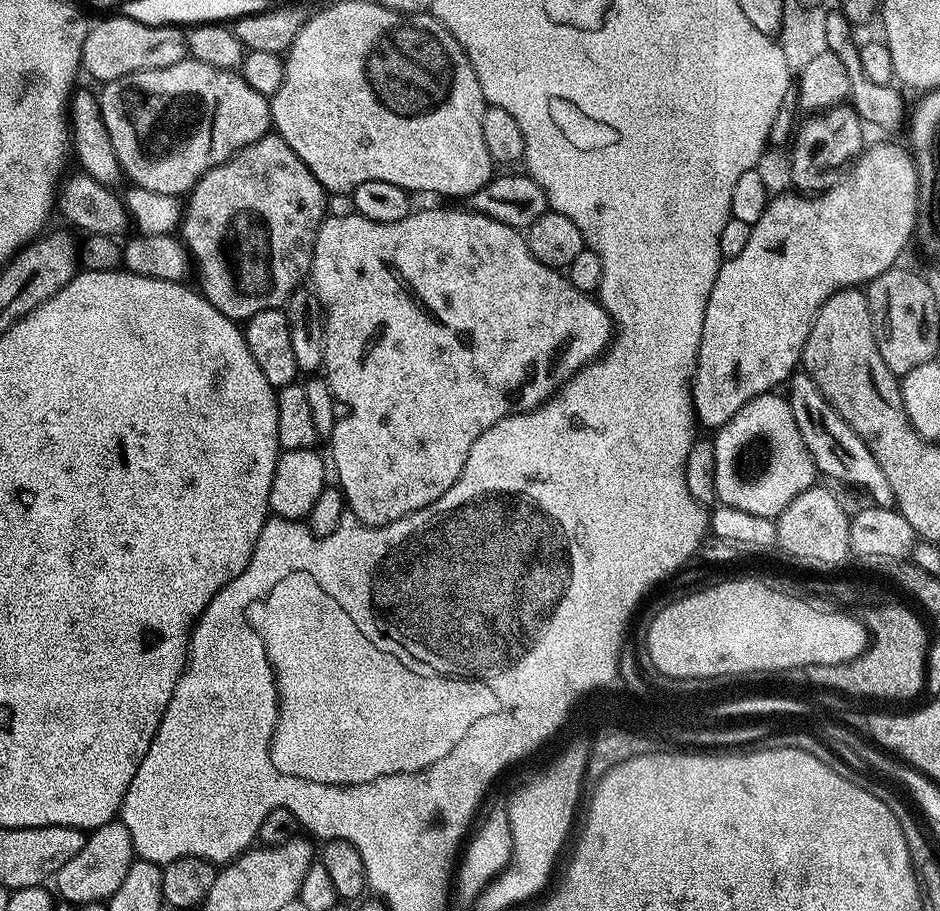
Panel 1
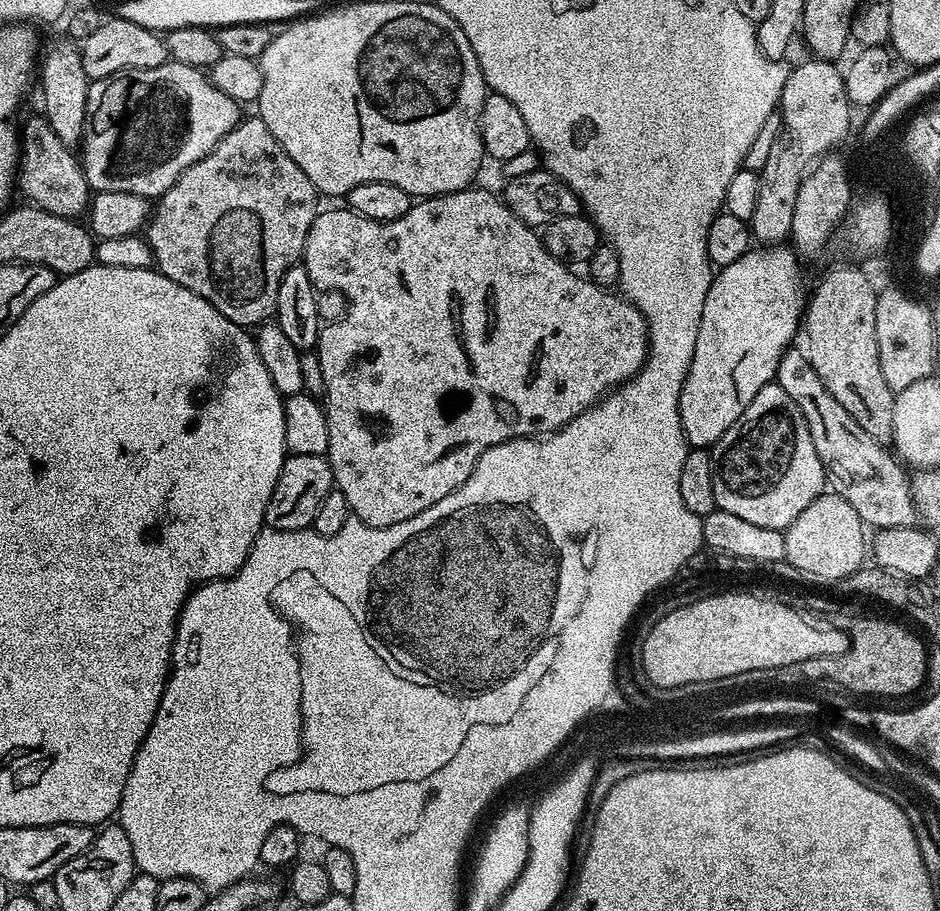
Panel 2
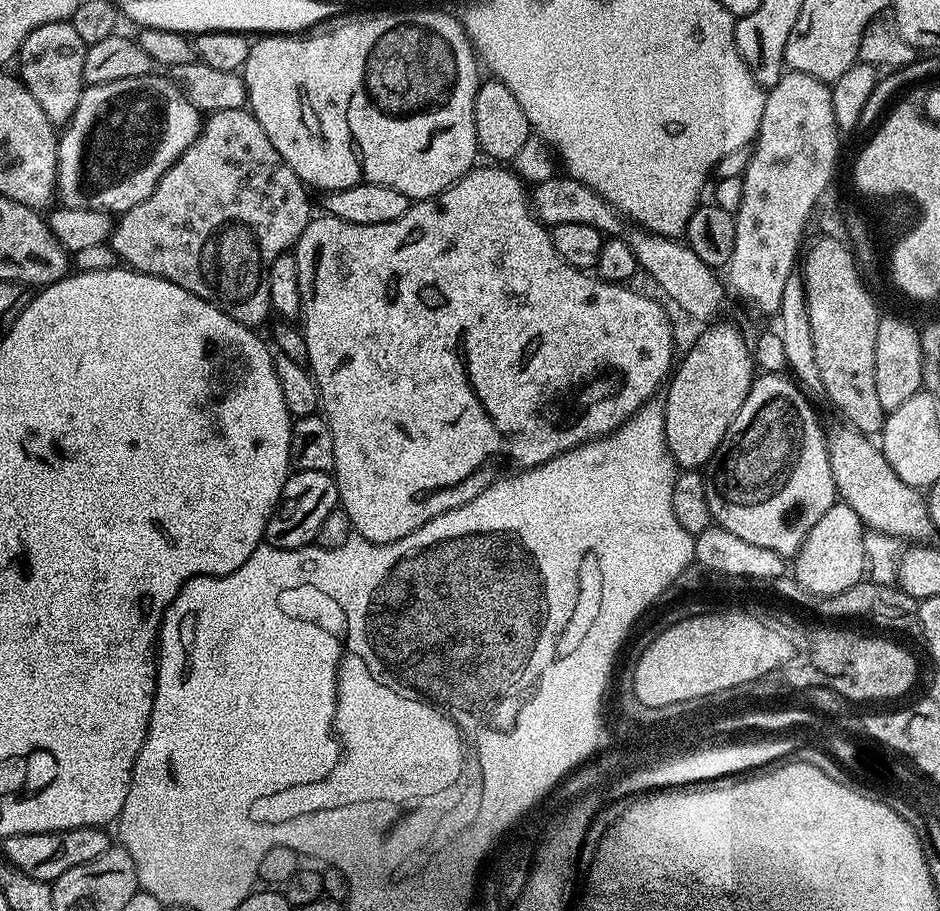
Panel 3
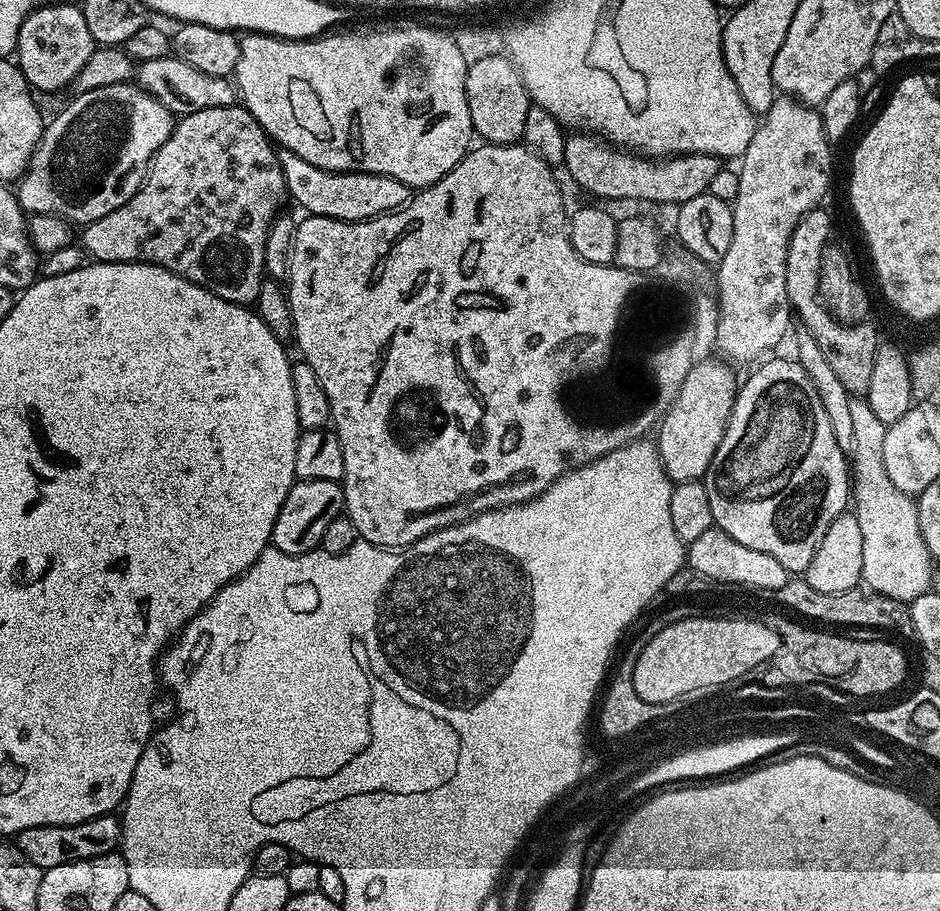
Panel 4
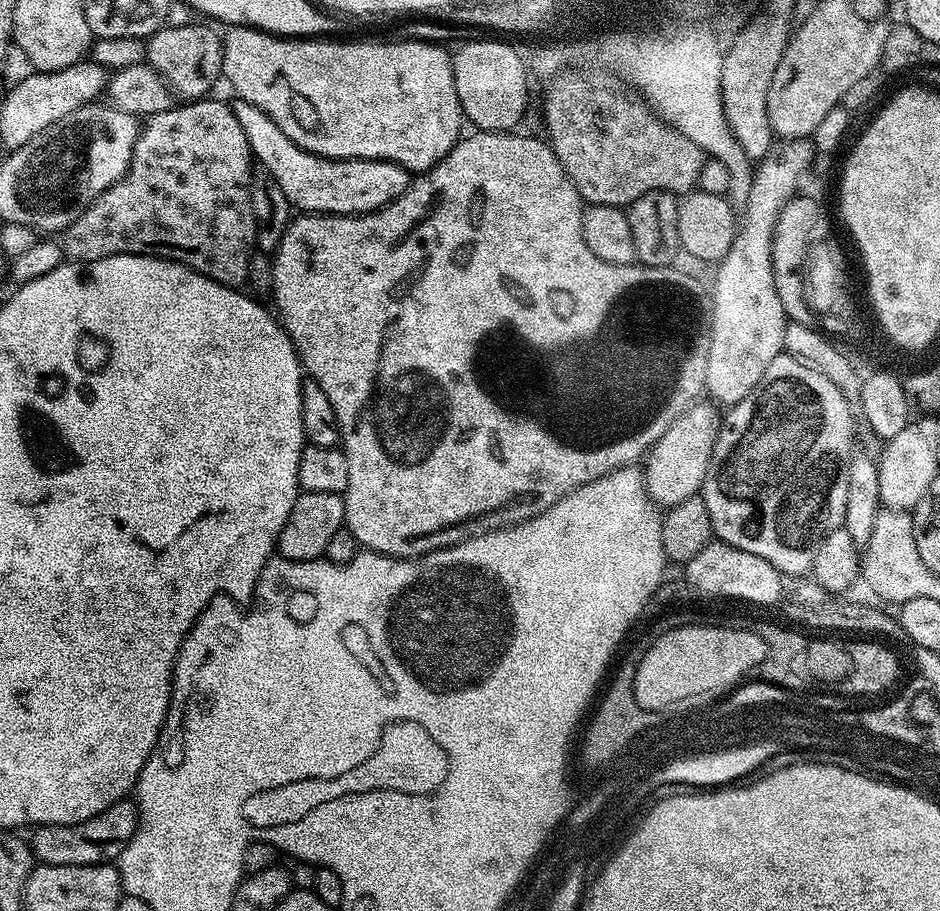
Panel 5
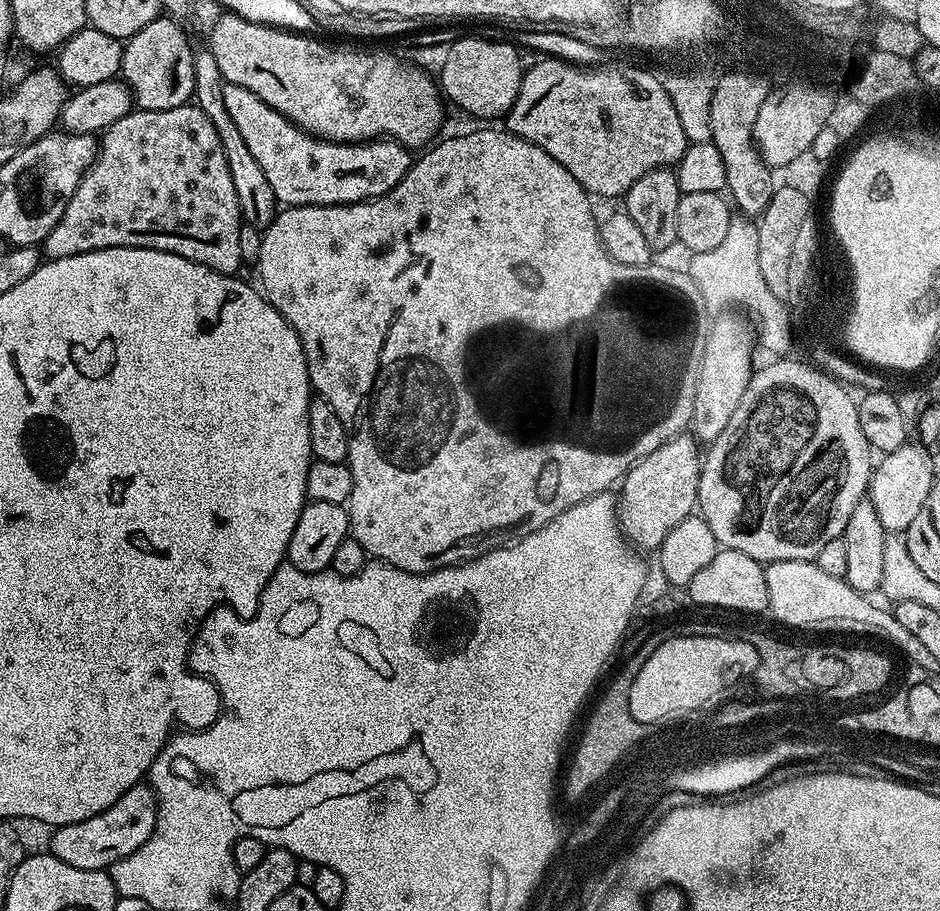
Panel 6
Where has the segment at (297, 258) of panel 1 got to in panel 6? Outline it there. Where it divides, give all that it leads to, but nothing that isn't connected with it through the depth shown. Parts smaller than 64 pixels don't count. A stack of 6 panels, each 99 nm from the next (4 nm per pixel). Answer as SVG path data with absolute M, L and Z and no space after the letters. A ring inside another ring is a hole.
M189 102L174 110L133 110L104 129L95 162L84 173L82 182L78 182L78 190L74 190L74 198L70 198L54 230L46 234L42 252L48 260L57 260L107 248L149 248L173 252L230 276L242 268L241 225L238 190L234 190L218 130L214 130L210 118L195 103Z

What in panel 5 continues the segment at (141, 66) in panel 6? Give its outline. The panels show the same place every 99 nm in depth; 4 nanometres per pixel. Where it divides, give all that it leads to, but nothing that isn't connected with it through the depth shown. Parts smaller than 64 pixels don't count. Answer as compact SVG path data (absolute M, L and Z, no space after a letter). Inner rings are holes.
M176 24L163 26L146 40L146 63L159 74L164 83L181 101L191 102L207 97L208 92L216 84L216 79L221 79L224 71L224 41L221 33L207 28L204 24Z

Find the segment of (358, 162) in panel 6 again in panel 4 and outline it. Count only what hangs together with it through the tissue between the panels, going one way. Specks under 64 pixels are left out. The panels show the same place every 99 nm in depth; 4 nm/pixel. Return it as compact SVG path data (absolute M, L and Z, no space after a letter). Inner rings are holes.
M281 151L279 153L284 191L303 211L310 216L325 216L335 220L372 220L376 216L386 216L389 212L399 212L412 199L413 189L398 178L386 174L369 172L323 172L318 166L310 166L298 154Z

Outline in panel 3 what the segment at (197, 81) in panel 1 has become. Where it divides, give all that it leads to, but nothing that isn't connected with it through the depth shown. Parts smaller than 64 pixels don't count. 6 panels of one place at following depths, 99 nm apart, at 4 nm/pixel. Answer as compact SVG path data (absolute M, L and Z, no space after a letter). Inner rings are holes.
M149 74L139 76L138 78L118 78L114 82L105 84L89 84L84 89L84 93L78 98L78 106L74 114L69 118L68 123L63 125L62 131L58 136L58 170L56 171L56 191L58 200L65 208L89 208L109 214L123 214L129 212L138 202L150 198L150 194L155 190L156 184L166 174L166 170L174 163L175 160L186 151L196 140L202 127L202 113L199 108L195 108L191 102L184 97L184 91L176 85L175 80L167 75L156 76Z

